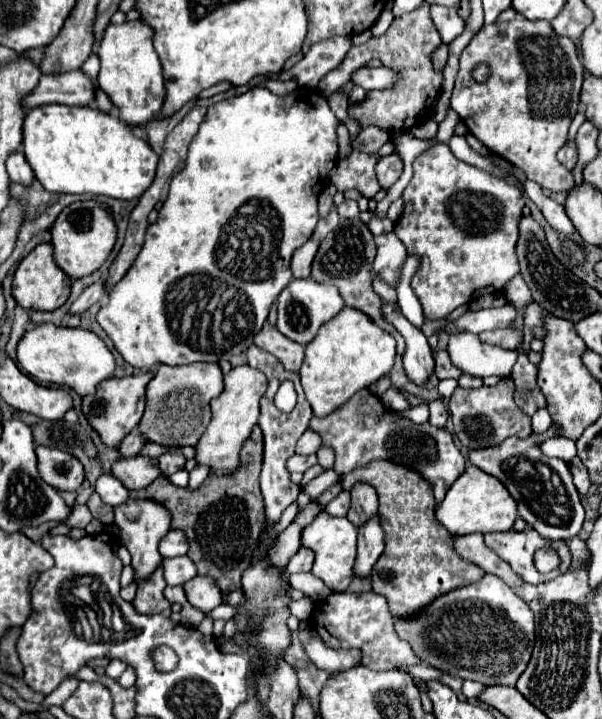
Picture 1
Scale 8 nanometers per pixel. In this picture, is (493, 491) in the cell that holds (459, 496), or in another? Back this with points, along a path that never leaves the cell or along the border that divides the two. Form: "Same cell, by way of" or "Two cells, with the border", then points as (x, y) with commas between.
Same cell, by way of (476, 491)

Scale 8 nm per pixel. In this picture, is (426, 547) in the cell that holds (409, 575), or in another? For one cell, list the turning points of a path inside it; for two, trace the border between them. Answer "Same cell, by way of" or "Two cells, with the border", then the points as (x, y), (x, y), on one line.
Same cell, by way of (408, 572)

